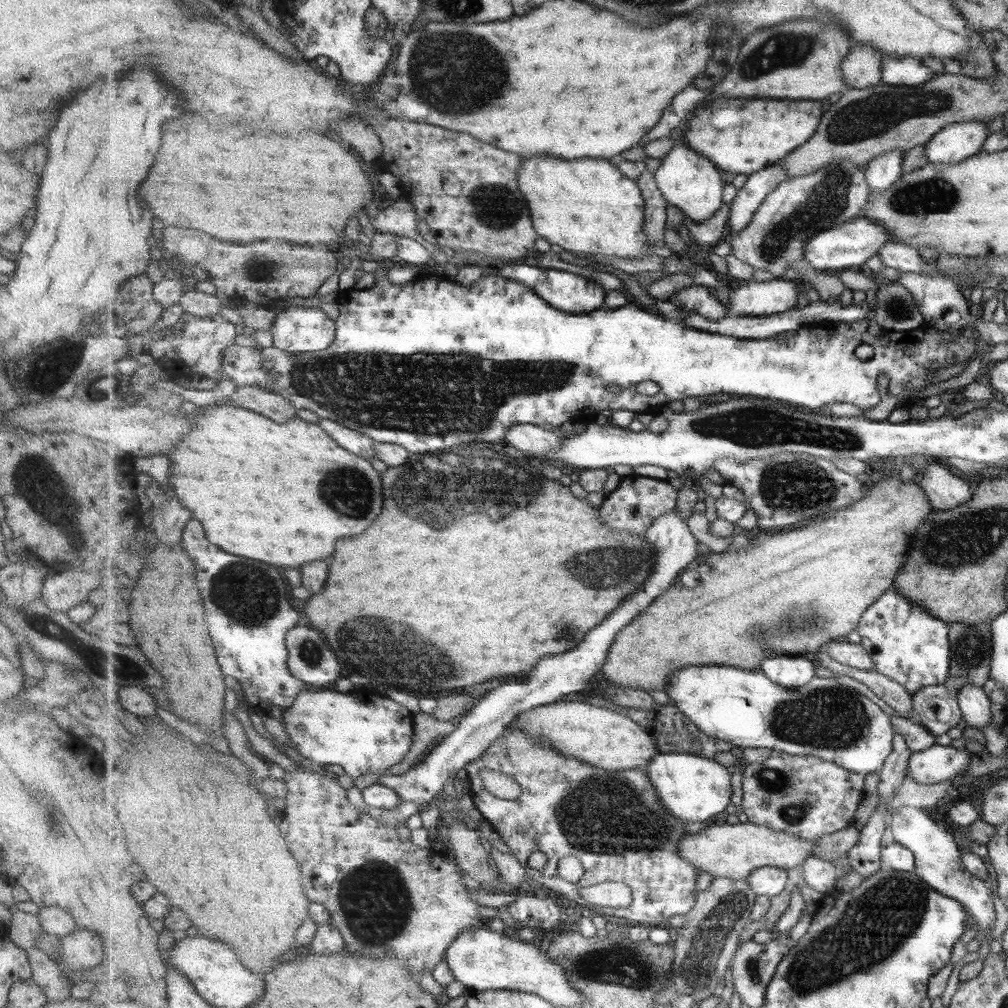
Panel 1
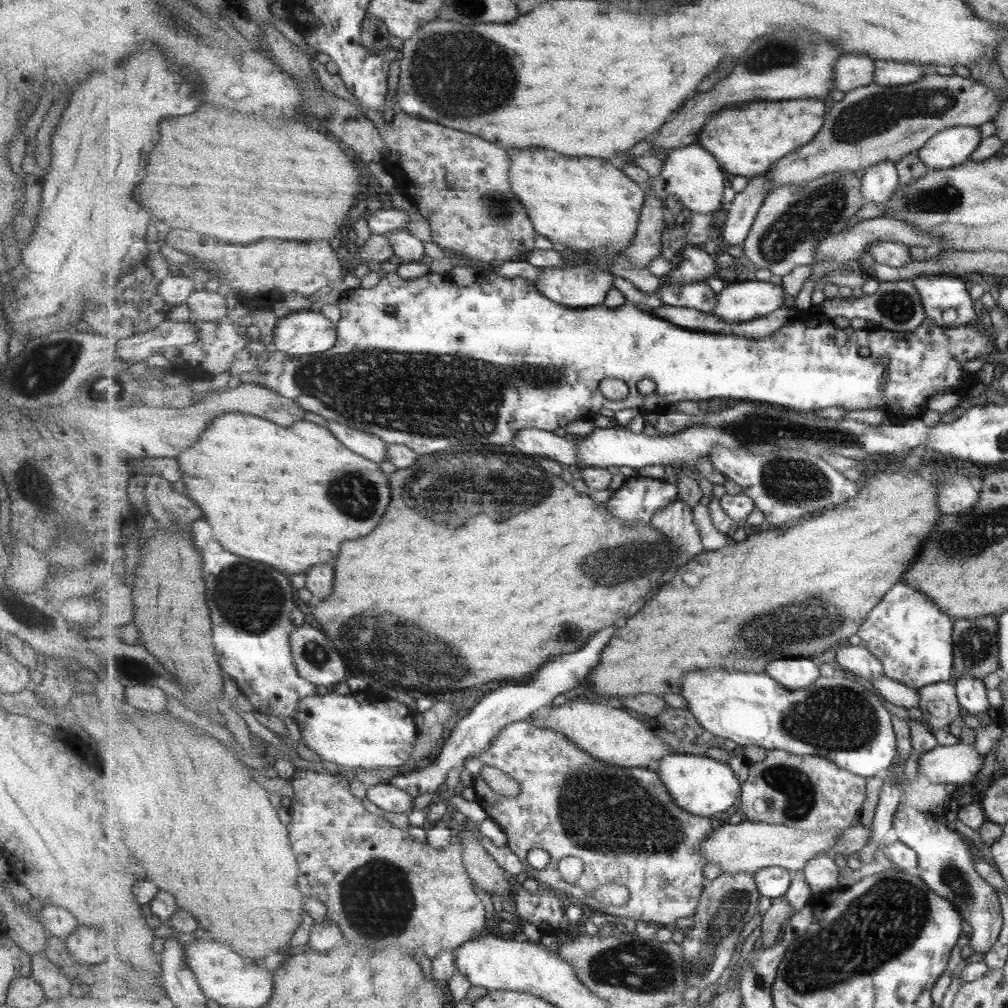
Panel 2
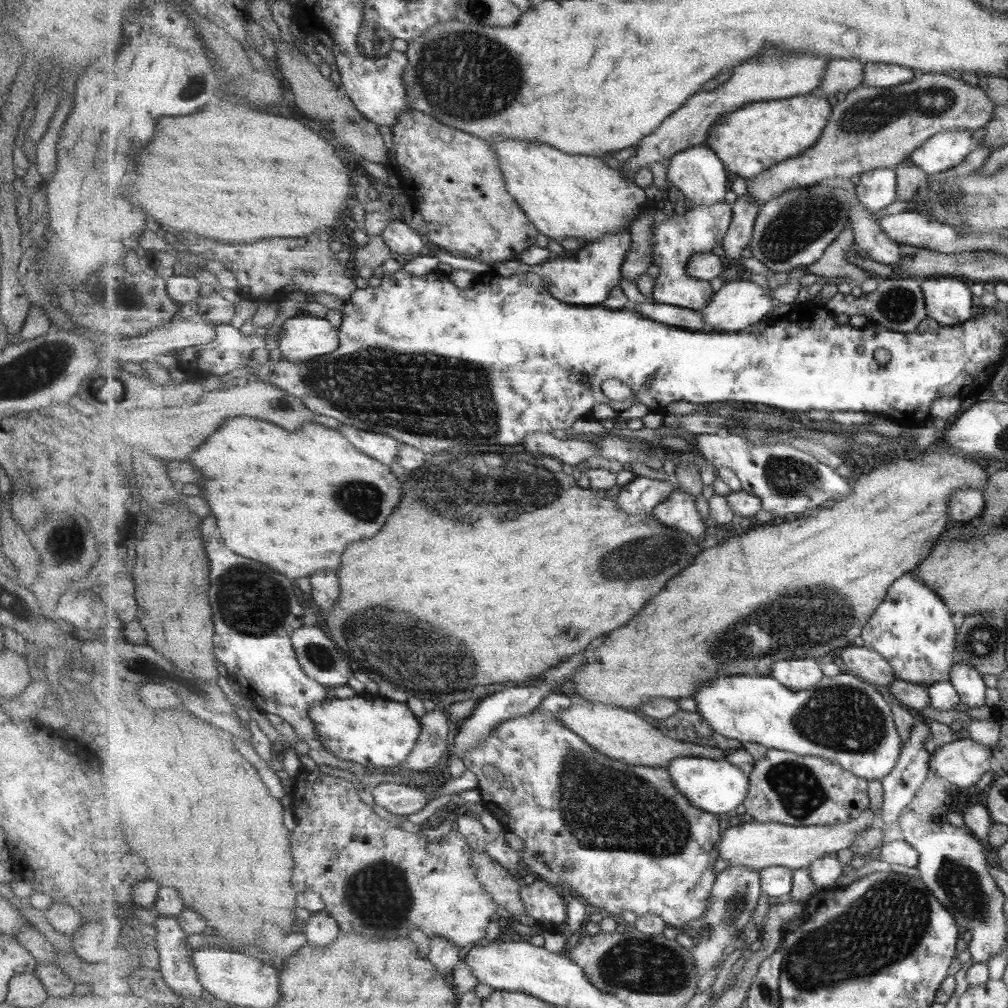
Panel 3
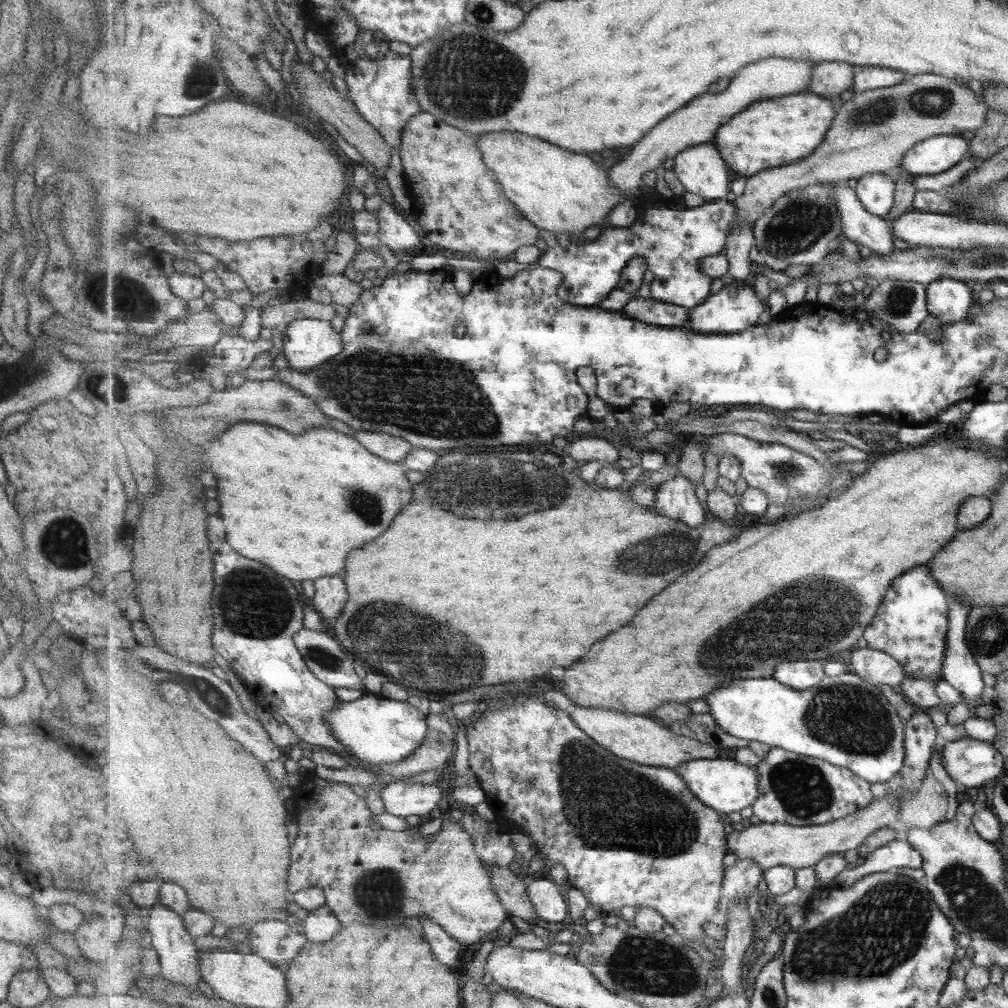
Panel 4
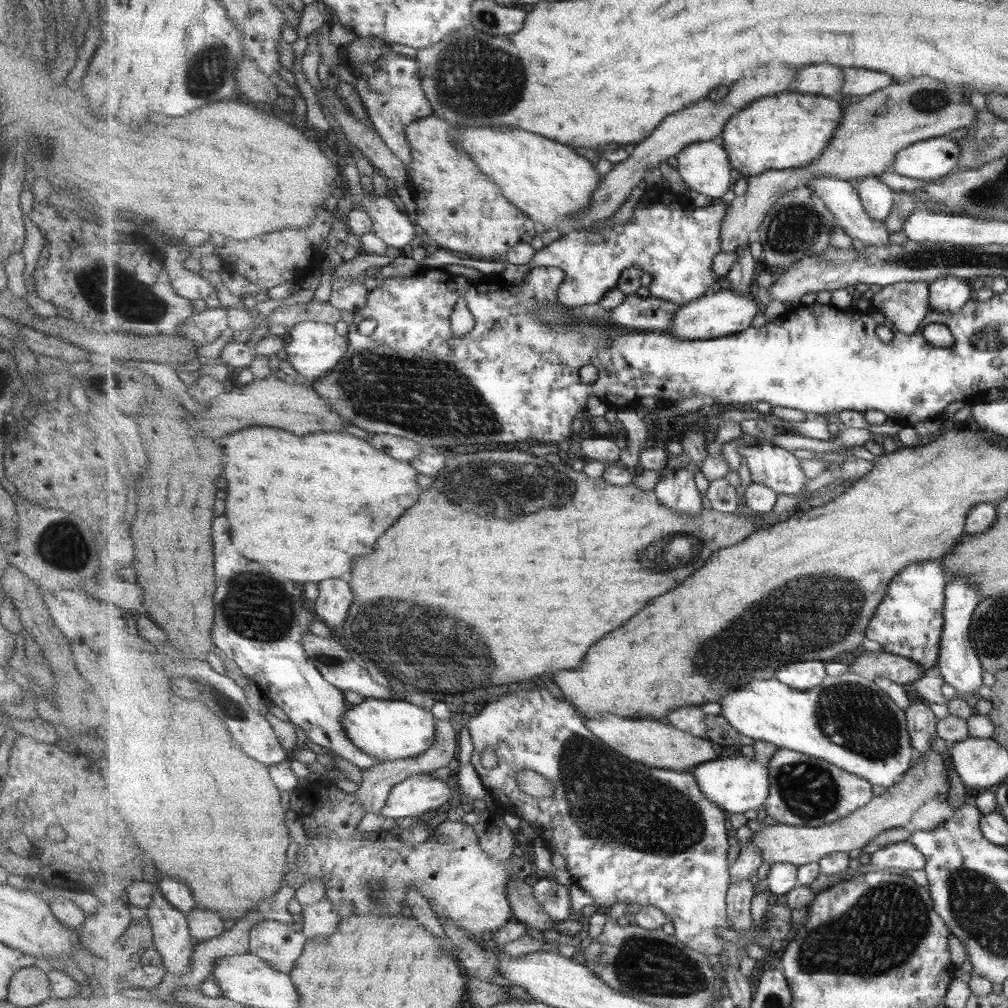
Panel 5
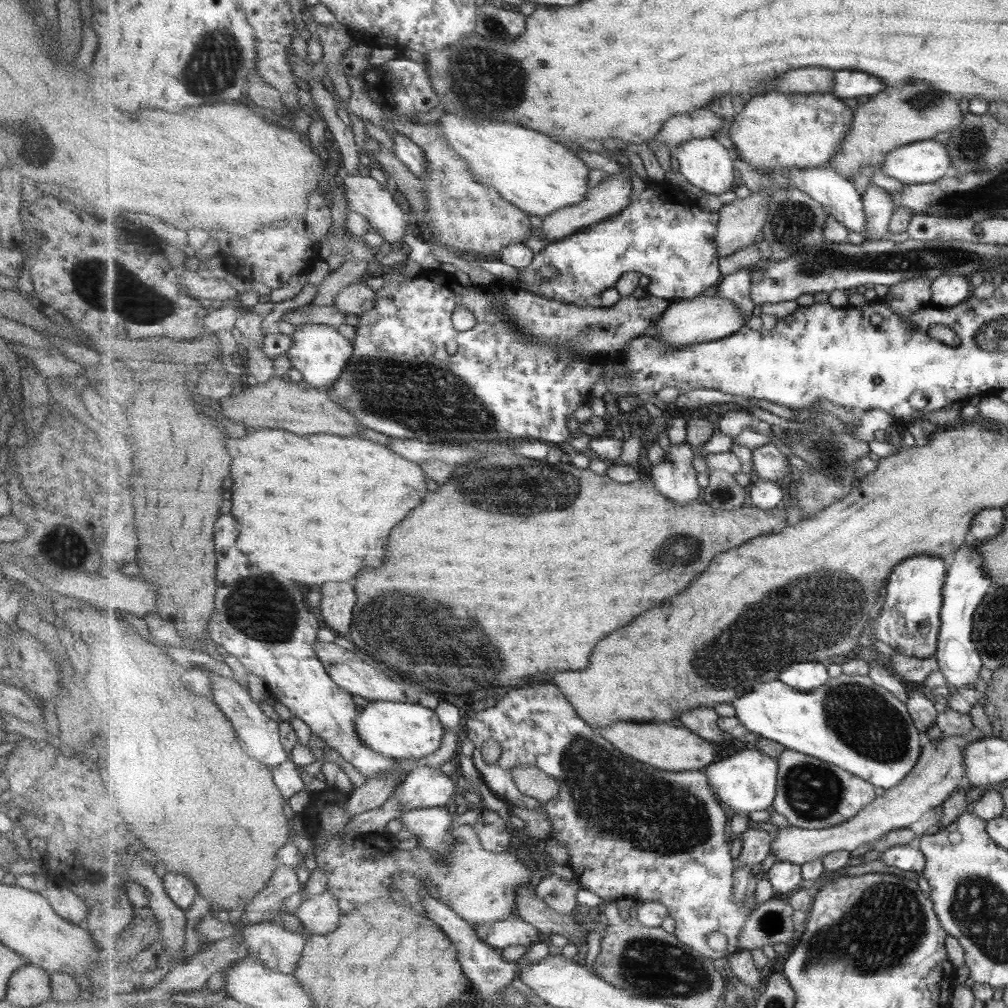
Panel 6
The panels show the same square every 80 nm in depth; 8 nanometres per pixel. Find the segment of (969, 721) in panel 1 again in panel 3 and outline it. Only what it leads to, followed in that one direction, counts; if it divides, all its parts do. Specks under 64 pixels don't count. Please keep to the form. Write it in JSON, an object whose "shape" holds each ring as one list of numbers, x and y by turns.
{"shape":[[955,660,949,669,948,682,958,694,961,704,967,709,984,705,985,684,982,676,969,664]]}

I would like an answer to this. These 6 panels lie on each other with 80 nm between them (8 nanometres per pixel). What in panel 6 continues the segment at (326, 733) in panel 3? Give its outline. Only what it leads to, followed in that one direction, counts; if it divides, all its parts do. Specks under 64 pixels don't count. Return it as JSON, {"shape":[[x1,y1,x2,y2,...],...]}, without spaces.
{"shape":[[380,700,370,702,356,716,356,729,365,747,403,762,423,760,440,751,445,727,432,708,425,705]]}

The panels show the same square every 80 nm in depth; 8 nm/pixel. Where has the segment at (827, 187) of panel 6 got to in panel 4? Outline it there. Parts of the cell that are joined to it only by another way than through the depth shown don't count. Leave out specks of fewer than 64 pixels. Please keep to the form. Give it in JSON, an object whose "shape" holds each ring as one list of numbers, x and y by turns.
{"shape":[[831,183,833,200,842,214,844,236,856,245,866,246,880,256,894,252,895,240,890,221,869,212,861,203,854,184]]}

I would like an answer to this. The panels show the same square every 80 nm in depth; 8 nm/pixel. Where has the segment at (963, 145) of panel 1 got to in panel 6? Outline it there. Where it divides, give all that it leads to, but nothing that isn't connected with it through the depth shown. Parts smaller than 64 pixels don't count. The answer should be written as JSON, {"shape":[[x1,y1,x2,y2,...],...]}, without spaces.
{"shape":[[935,140,910,143,891,152,881,166,887,174,908,184,935,183,951,170,952,158]]}

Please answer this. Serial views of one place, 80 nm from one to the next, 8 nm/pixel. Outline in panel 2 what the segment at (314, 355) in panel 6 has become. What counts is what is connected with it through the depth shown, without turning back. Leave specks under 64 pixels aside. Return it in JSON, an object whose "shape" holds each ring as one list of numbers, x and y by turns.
{"shape":[[311,308,278,319,274,343,291,356,316,355,336,346,338,326,325,314]]}

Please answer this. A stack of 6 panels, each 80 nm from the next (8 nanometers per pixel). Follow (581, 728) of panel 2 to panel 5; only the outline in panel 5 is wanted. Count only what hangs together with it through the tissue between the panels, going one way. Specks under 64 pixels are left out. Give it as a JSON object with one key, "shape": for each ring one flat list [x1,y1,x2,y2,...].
{"shape":[[606,714,602,717,585,717,585,726,599,736,599,739,615,752,643,762,653,768,673,769,675,771,691,771,698,764,718,760,716,745,708,739,693,736,671,723,657,719,642,719,641,717,623,717,617,714]]}

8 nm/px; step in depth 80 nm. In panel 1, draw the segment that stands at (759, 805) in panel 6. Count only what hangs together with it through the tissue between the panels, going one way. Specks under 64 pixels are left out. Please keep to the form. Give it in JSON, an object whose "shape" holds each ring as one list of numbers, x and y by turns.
{"shape":[[659,754,646,772,655,787,660,803,669,814,687,824,688,832,697,833,698,825,711,823,715,814,721,814,731,804,731,771,715,759,695,754]]}

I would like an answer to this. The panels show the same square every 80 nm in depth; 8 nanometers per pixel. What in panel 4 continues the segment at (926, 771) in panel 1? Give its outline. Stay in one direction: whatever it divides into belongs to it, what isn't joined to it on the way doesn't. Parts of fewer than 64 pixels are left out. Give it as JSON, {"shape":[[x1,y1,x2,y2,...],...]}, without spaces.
{"shape":[[963,739,943,743,941,756,935,757,946,775,961,786,976,789,1004,773,1001,754,992,744]]}

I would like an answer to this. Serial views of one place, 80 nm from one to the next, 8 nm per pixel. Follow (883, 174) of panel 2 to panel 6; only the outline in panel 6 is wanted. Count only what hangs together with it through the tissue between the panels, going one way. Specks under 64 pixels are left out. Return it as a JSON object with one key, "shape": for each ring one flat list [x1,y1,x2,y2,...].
{"shape":[[869,182,862,196,864,210,868,216,868,234,865,239,873,241,887,238,890,234,891,219,896,210,891,193,881,188,881,185]]}

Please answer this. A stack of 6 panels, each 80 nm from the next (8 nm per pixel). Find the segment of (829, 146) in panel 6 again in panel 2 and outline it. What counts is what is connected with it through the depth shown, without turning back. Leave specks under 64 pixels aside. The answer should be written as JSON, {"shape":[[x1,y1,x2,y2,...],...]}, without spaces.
{"shape":[[815,98,733,103,712,114,697,143,717,158,725,173,749,180,769,174,778,161,813,143,825,124,825,112,824,101]]}

